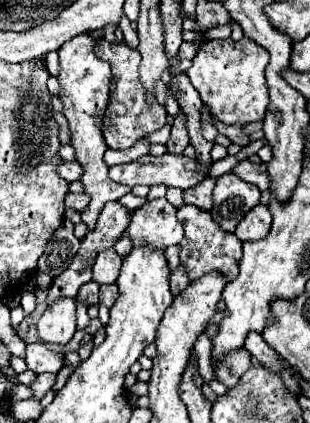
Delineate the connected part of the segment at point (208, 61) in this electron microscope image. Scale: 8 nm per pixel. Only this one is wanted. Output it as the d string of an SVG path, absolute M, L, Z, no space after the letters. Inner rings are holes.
M242 37L240 41L218 39L204 41L192 67L186 71L194 89L200 93L202 103L210 109L210 115L224 125L248 125L262 121L268 107L268 87L264 79L264 69L270 55L264 47L256 45L252 39Z

